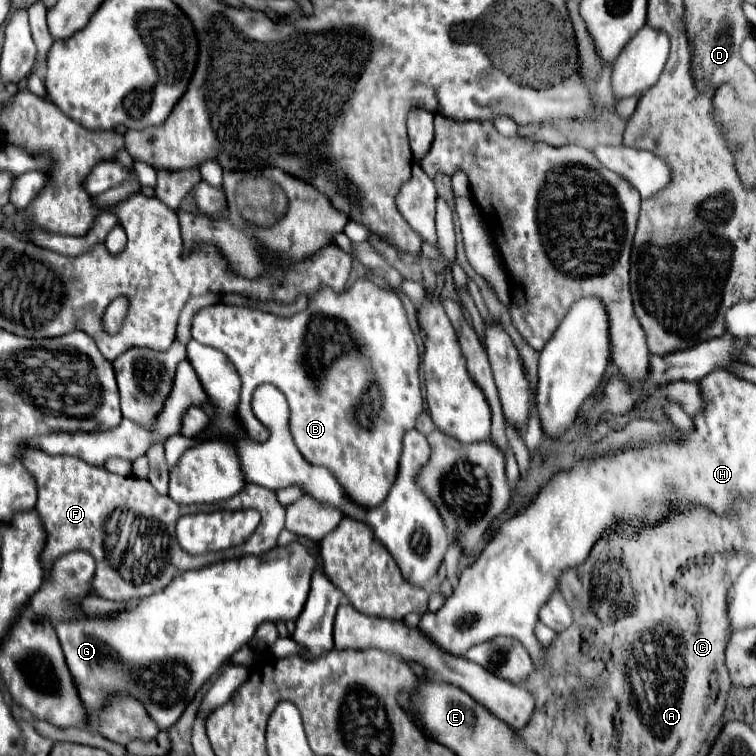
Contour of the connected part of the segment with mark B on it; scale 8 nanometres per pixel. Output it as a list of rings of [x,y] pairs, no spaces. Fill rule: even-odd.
[[[358,279],[342,293],[324,285],[310,295],[308,307],[292,317],[280,317],[246,305],[218,303],[200,309],[192,317],[190,333],[198,343],[222,351],[240,373],[242,393],[238,421],[252,441],[262,443],[268,439],[268,431],[254,417],[250,401],[258,385],[270,383],[280,389],[290,403],[290,431],[300,455],[312,465],[326,467],[356,505],[374,509],[386,499],[396,479],[402,437],[414,429],[416,415],[424,409],[418,377],[418,347],[406,311],[394,291],[380,289],[370,279]]]

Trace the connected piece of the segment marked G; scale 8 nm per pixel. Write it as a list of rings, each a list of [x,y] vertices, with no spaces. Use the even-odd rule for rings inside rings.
[[[292,541],[290,545],[278,547],[278,551],[272,549],[260,557],[236,557],[198,571],[186,571],[184,575],[178,575],[164,591],[136,601],[130,611],[110,617],[58,623],[56,635],[84,709],[96,715],[100,707],[104,707],[108,695],[114,691],[128,691],[132,697],[144,703],[162,731],[170,729],[206,679],[218,671],[218,667],[228,661],[234,651],[248,645],[262,623],[290,621],[300,615],[316,567],[318,561],[312,559],[304,545]]]

